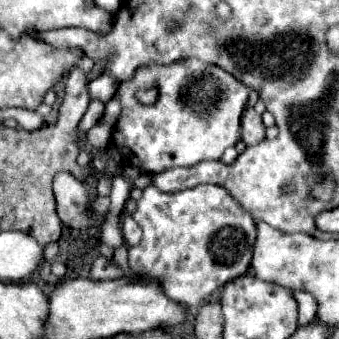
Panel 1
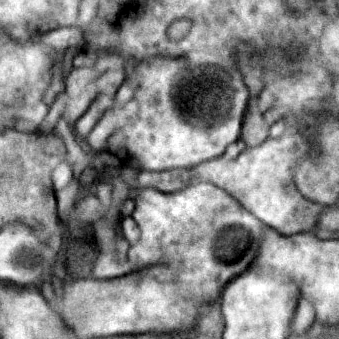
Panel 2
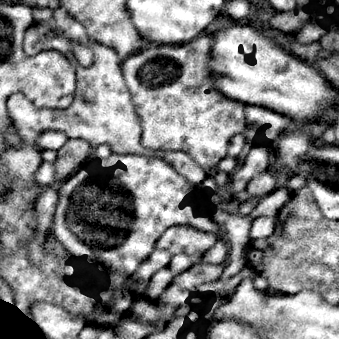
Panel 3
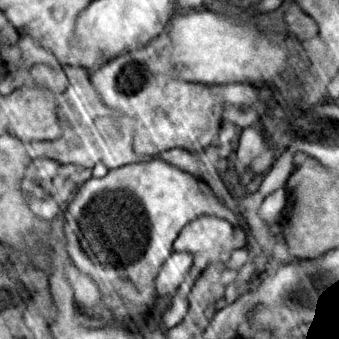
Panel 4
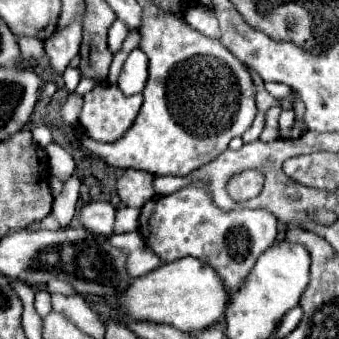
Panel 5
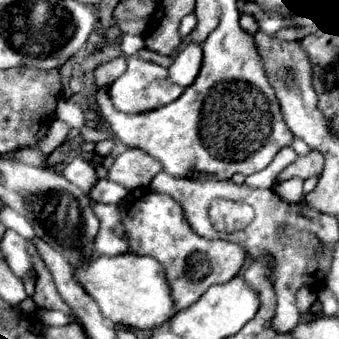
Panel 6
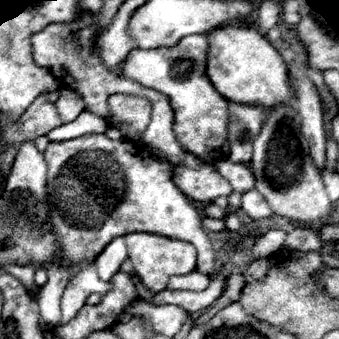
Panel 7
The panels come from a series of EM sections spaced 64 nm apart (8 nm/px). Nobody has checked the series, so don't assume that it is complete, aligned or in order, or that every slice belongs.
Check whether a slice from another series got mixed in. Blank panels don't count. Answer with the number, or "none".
none

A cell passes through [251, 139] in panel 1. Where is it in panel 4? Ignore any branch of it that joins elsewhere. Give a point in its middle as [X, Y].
[63, 183]

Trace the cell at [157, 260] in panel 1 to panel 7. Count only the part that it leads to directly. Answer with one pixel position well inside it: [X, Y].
[200, 122]

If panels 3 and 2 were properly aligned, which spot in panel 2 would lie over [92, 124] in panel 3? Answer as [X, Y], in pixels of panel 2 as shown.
[259, 163]

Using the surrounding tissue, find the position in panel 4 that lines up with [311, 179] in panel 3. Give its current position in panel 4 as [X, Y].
[308, 142]

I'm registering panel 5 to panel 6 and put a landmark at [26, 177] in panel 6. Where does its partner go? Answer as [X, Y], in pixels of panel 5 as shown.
[46, 244]

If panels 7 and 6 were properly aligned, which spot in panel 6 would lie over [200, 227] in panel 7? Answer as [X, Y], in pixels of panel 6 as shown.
[119, 128]

